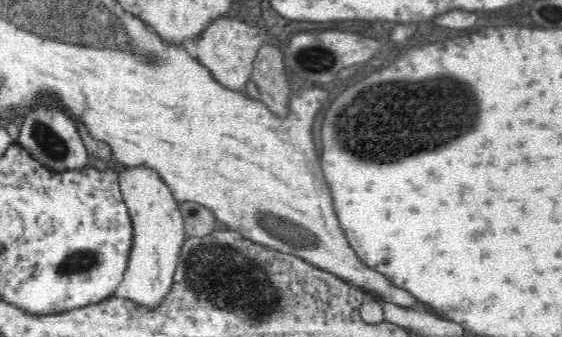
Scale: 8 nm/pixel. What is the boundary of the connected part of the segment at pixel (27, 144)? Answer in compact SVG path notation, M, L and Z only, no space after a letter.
M44 104L34 105L23 119L17 143L49 171L64 172L82 169L89 165L89 153L78 133L77 124L70 112L62 105L53 109L48 109Z

